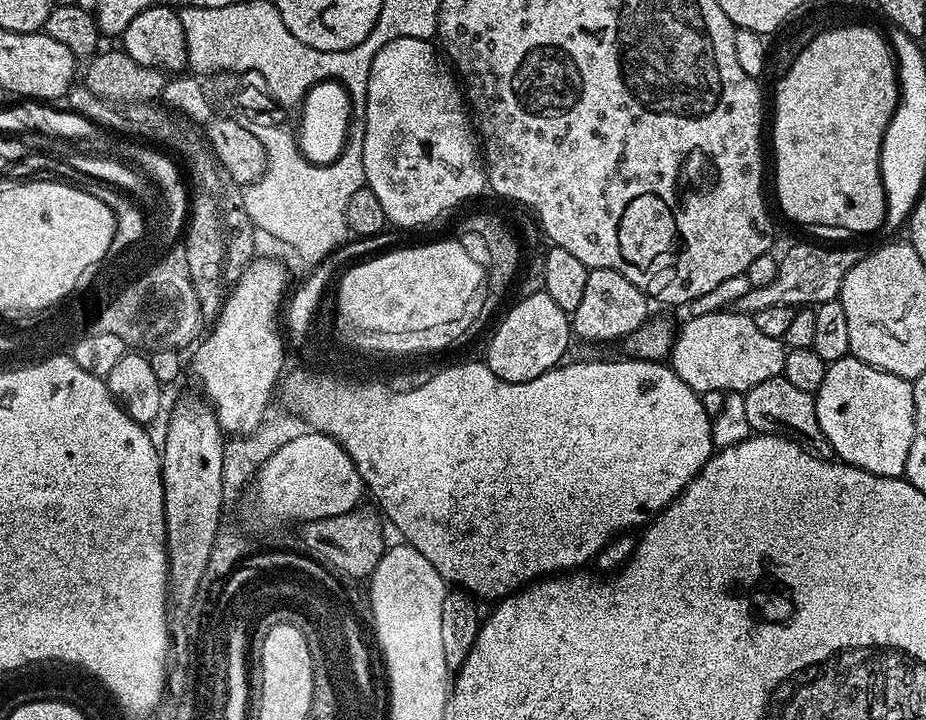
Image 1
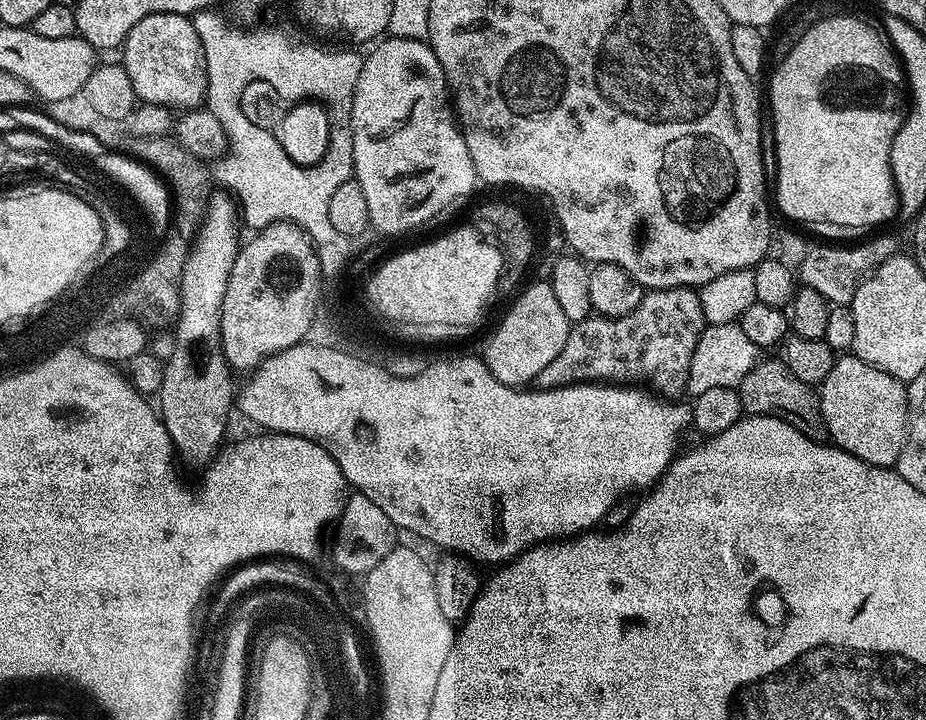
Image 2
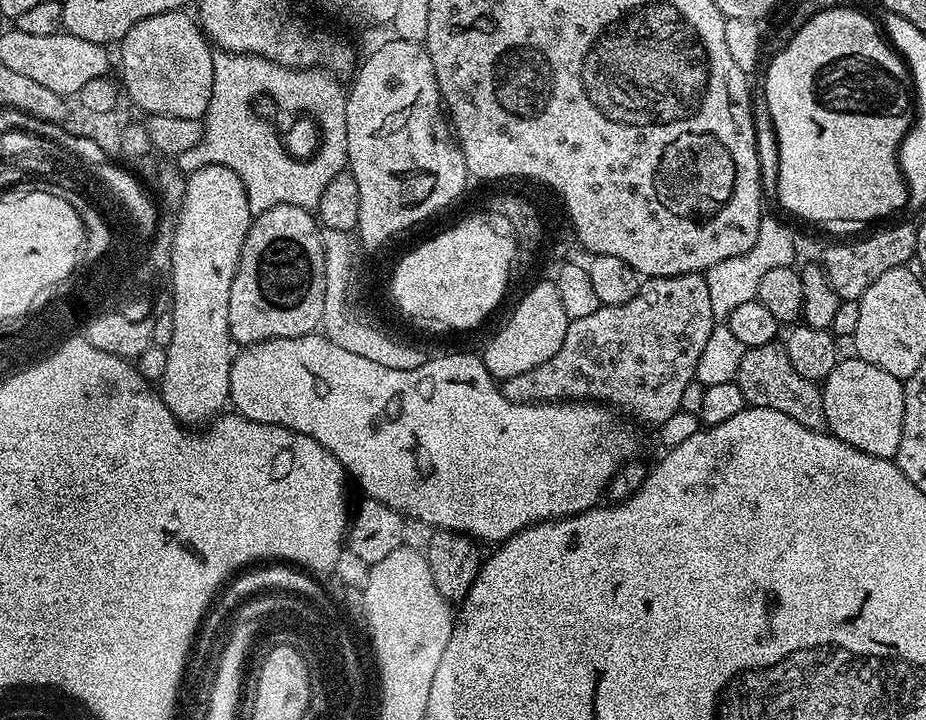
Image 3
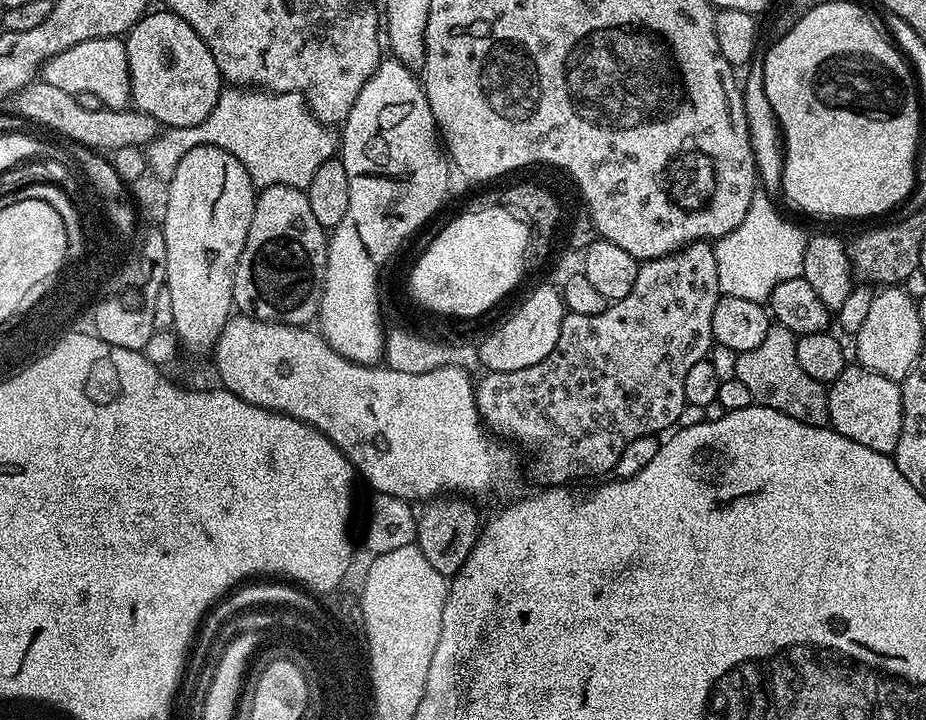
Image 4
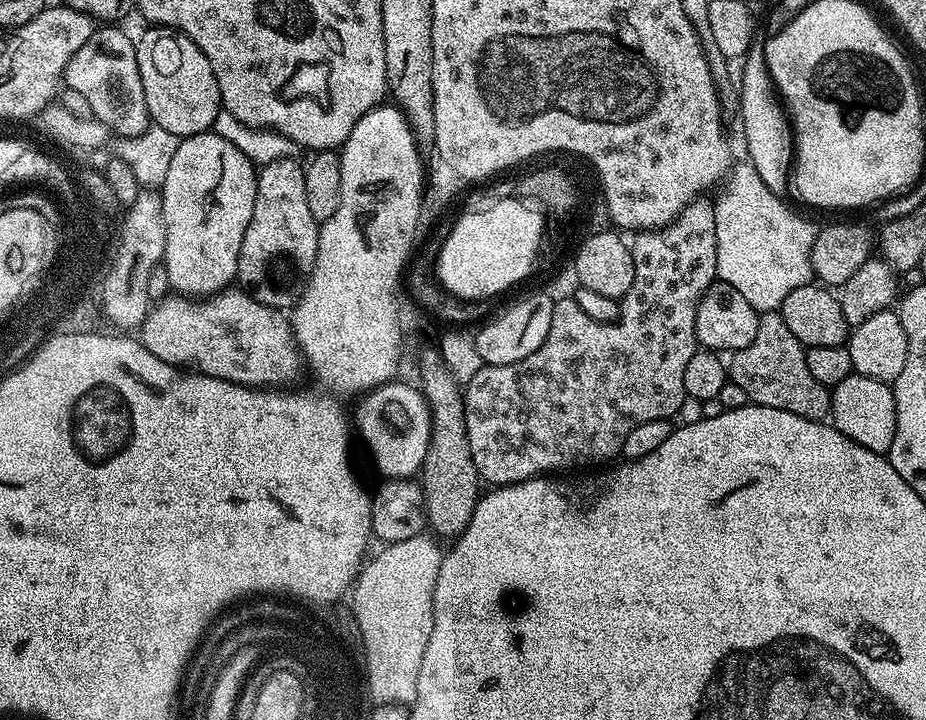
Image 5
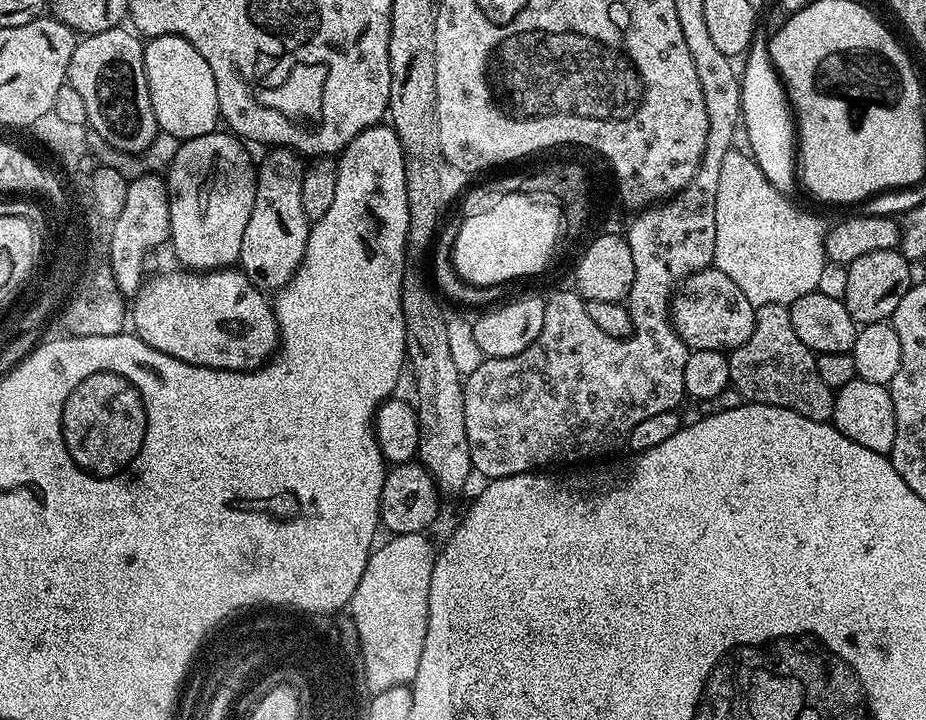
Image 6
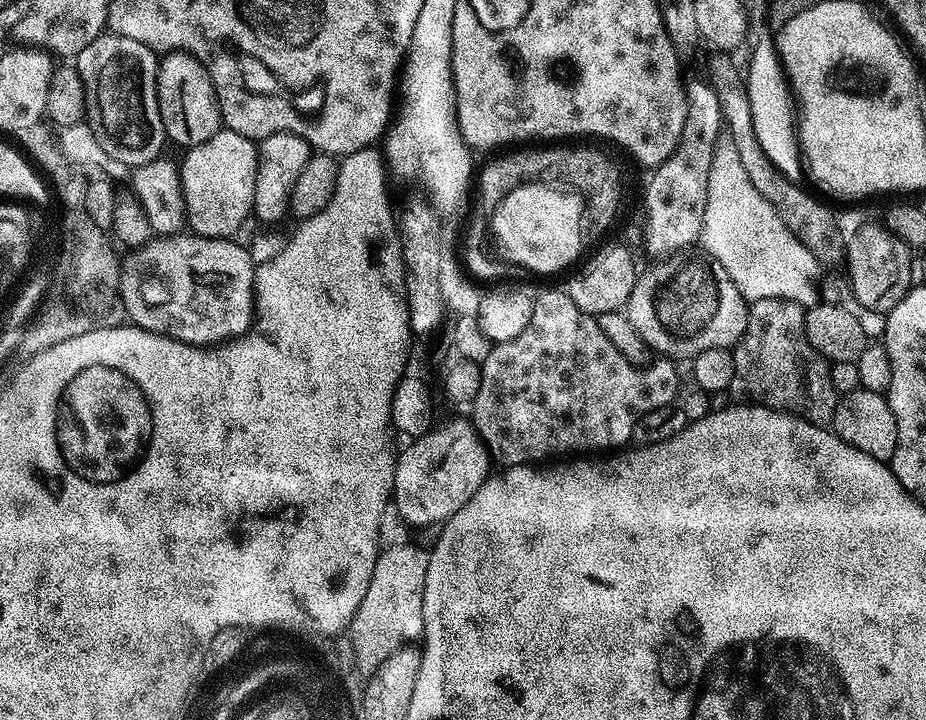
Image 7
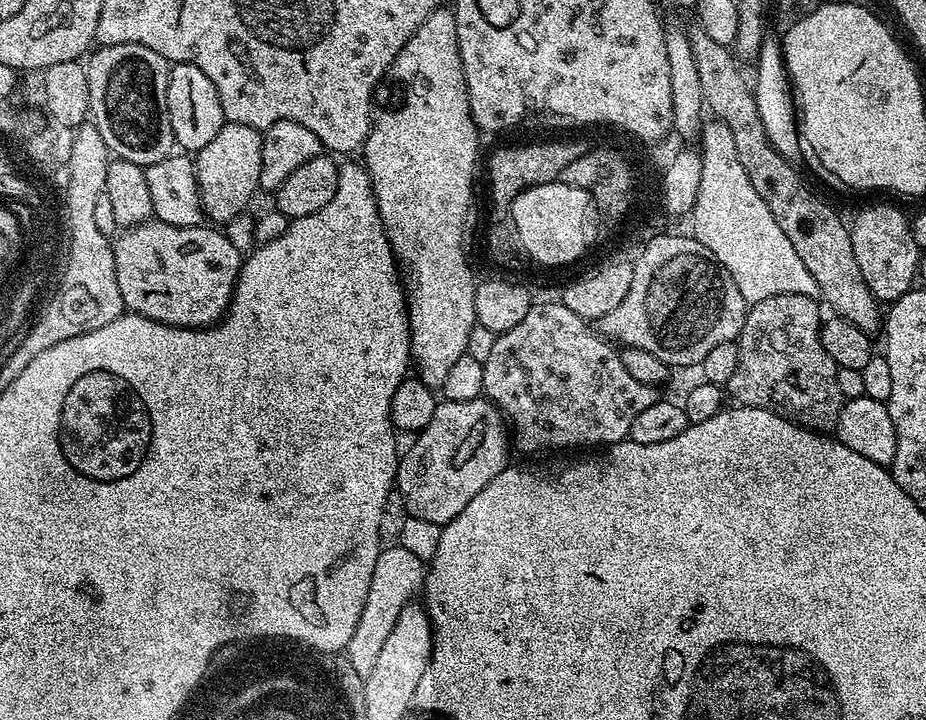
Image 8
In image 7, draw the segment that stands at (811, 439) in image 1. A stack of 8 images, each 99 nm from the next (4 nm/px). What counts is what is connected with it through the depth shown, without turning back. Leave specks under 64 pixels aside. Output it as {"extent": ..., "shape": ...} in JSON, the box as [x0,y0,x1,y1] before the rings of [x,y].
{"extent":[731,297,838,425],"shape":[[[782,297],[762,298],[761,301],[754,301],[748,305],[748,325],[744,331],[744,336],[734,345],[732,352],[734,362],[734,376],[731,387],[741,392],[745,401],[753,404],[761,404],[764,408],[773,408],[779,412],[789,412],[791,416],[800,416],[806,422],[811,424],[831,425],[834,418],[834,410],[836,409],[836,401],[838,393],[834,390],[834,382],[830,382],[830,370],[828,369],[829,361],[818,354],[818,350],[814,350],[814,346],[810,346],[810,342],[804,333],[804,313],[806,308],[796,301],[786,301]]]}

